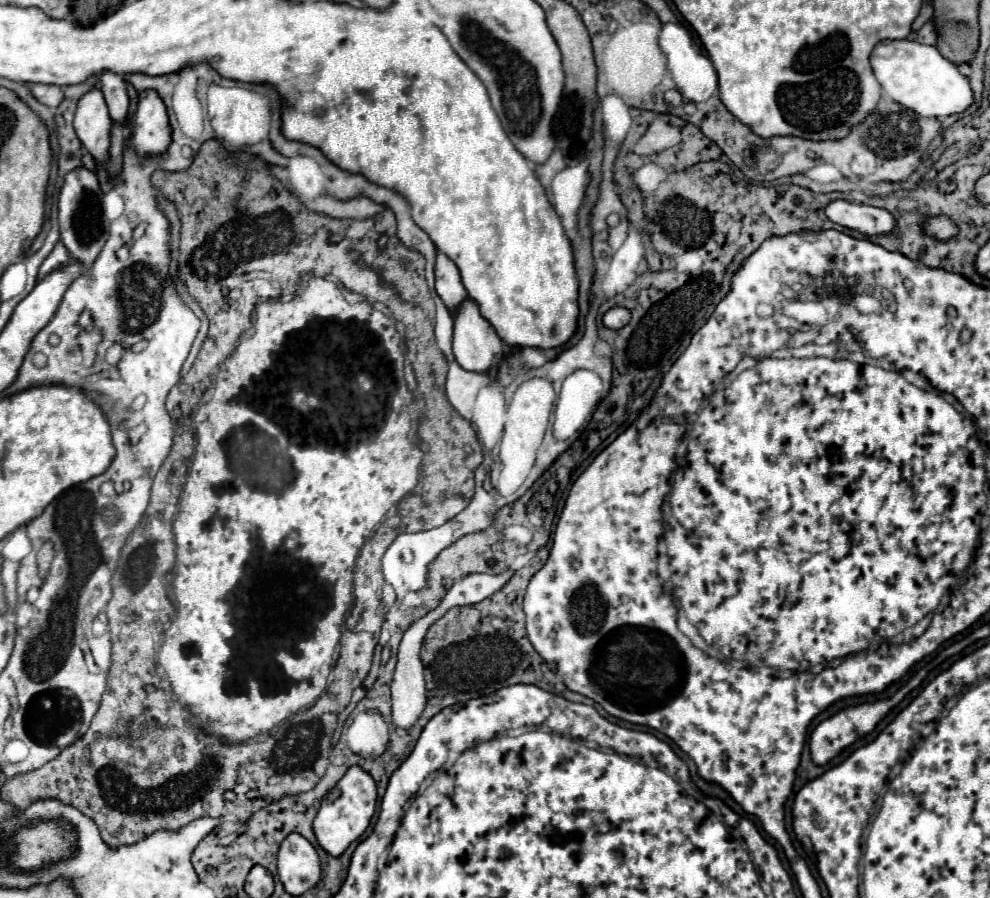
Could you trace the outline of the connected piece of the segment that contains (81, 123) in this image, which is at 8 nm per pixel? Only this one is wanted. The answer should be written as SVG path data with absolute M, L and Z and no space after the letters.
M92 87L78 99L74 113L74 129L78 139L86 145L86 149L96 161L108 159L110 125L112 119L108 115L104 95L98 87Z

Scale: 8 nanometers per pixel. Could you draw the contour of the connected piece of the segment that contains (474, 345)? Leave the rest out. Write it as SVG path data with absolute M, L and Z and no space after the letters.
M466 297L460 303L460 309L456 309L454 313L454 357L464 369L478 373L488 373L490 369L498 367L498 363L504 357L502 339L492 329L492 325L482 317L476 301L472 301L470 297Z

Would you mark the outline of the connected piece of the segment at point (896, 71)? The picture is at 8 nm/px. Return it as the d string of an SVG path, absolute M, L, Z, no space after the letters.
M880 41L870 55L872 71L882 85L882 95L920 113L922 117L946 117L962 113L972 105L972 89L968 79L954 63L944 59L936 47L918 41Z

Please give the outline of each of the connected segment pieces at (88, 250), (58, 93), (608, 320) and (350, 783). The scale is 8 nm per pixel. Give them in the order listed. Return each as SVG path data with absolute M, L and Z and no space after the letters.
M76 167L66 173L64 185L58 195L58 223L60 223L60 237L62 243L68 247L70 255L78 259L84 267L90 267L100 249L108 239L108 221L102 217L102 189L96 173L86 167Z
M30 83L28 85L30 93L44 105L48 107L58 107L60 101L64 99L64 91L56 85L42 85L42 83Z
M612 307L604 317L602 317L602 323L604 327L608 329L622 329L624 325L628 325L630 321L630 311L624 309L624 307Z
M354 765L322 799L322 805L314 817L314 833L318 843L330 855L340 857L346 851L346 847L366 831L374 811L376 811L376 781L362 767Z

